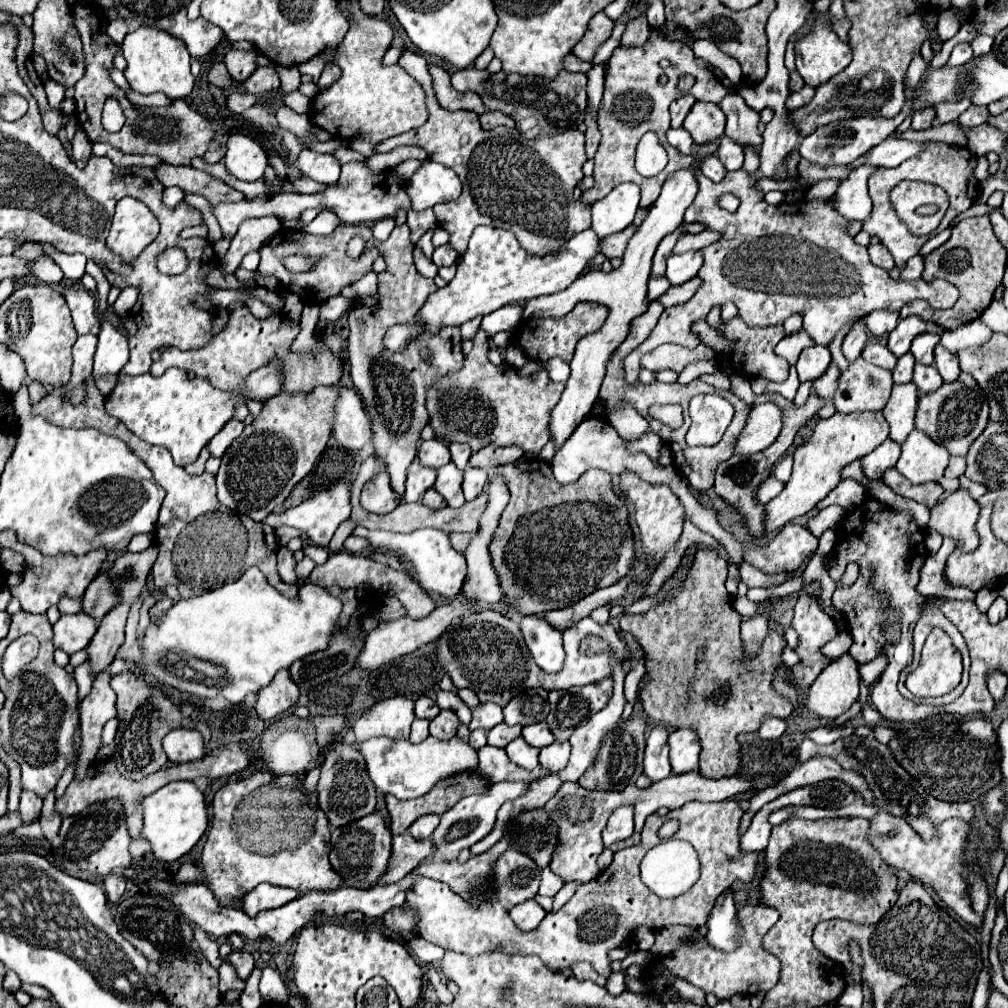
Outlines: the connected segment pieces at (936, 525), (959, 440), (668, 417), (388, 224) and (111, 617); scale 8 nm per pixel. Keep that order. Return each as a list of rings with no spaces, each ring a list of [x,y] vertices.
[[[954,491],[942,499],[930,511],[930,529],[938,531],[942,537],[954,539],[962,553],[976,551],[980,537],[976,533],[978,503],[968,495],[968,491]]]
[[[960,373],[960,377],[954,383],[944,383],[938,391],[922,393],[918,399],[916,429],[924,431],[932,441],[946,447],[950,455],[964,457],[972,441],[984,431],[986,423],[988,399],[984,399],[984,391],[980,391],[978,383],[968,373]]]
[[[652,405],[648,413],[652,419],[658,419],[672,429],[682,425],[682,407],[680,405]]]
[[[394,217],[392,219],[380,219],[380,223],[372,225],[372,235],[374,235],[374,239],[384,241],[384,239],[388,239],[388,235],[392,233],[394,227],[396,227],[396,219]]]
[[[120,603],[116,609],[112,609],[104,617],[90,645],[86,647],[88,663],[92,667],[92,677],[96,677],[114,661],[118,647],[124,643],[124,625],[126,625],[128,609],[130,609],[130,603]]]

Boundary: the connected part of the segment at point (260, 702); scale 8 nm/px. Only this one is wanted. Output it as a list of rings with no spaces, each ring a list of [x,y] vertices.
[[[288,669],[278,671],[272,683],[268,683],[268,687],[262,687],[256,693],[256,713],[262,719],[272,719],[278,713],[290,709],[298,701],[298,695],[300,691],[292,681]]]

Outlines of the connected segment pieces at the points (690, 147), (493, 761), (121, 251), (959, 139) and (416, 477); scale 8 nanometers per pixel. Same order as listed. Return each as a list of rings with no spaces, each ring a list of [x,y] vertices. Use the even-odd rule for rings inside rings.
[[[668,129],[668,133],[666,133],[666,141],[672,145],[672,147],[676,147],[682,155],[692,155],[692,151],[694,151],[694,141],[692,141],[692,137],[690,137],[690,133],[686,131],[686,129]]]
[[[486,745],[486,747],[478,749],[478,757],[480,757],[478,773],[492,783],[498,783],[498,781],[526,781],[526,783],[532,783],[534,779],[542,779],[542,777],[550,775],[548,771],[542,771],[542,767],[538,767],[536,771],[526,771],[522,767],[516,767],[516,763],[512,763],[508,759],[504,749],[492,747],[492,745]]]
[[[124,197],[116,205],[106,244],[124,261],[134,261],[158,235],[158,221],[144,203]]]
[[[948,123],[948,125],[936,125],[924,131],[914,131],[908,129],[906,133],[894,133],[892,137],[896,139],[908,139],[908,141],[944,141],[950,145],[966,145],[966,137],[962,135],[962,131],[956,127],[956,123]]]
[[[414,459],[412,465],[408,467],[404,501],[406,501],[406,503],[420,501],[420,497],[434,485],[434,481],[436,481],[436,471],[424,467],[418,459]]]

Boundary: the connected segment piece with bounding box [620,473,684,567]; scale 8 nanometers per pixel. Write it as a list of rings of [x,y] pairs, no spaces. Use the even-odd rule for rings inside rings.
[[[634,473],[620,475],[620,489],[636,509],[636,521],[638,521],[640,535],[642,535],[642,545],[648,553],[650,565],[656,567],[658,563],[662,563],[670,547],[674,547],[680,539],[682,525],[684,525],[684,507],[680,505],[678,497],[672,491],[668,491],[666,485],[650,485],[638,479]]]

